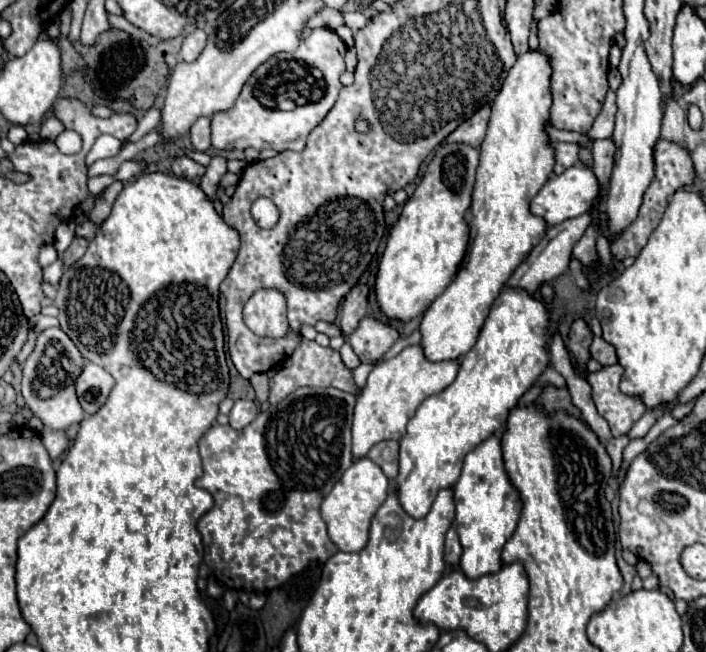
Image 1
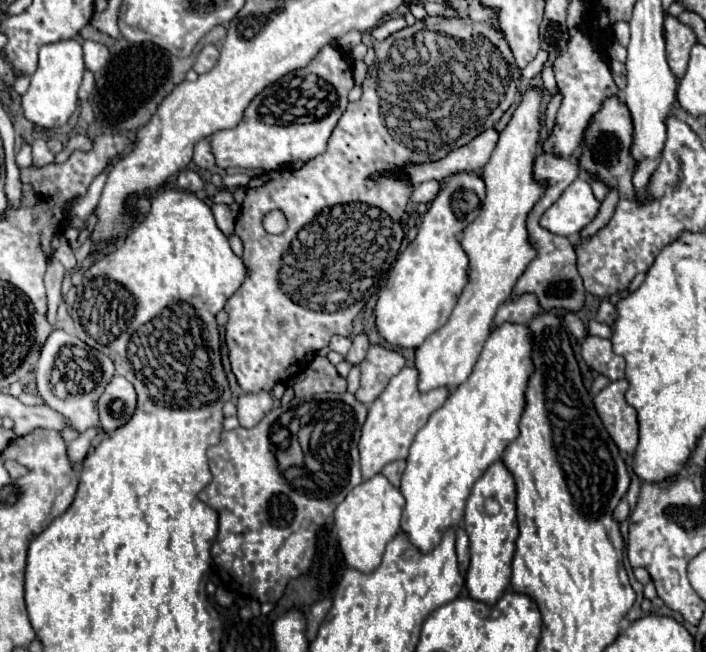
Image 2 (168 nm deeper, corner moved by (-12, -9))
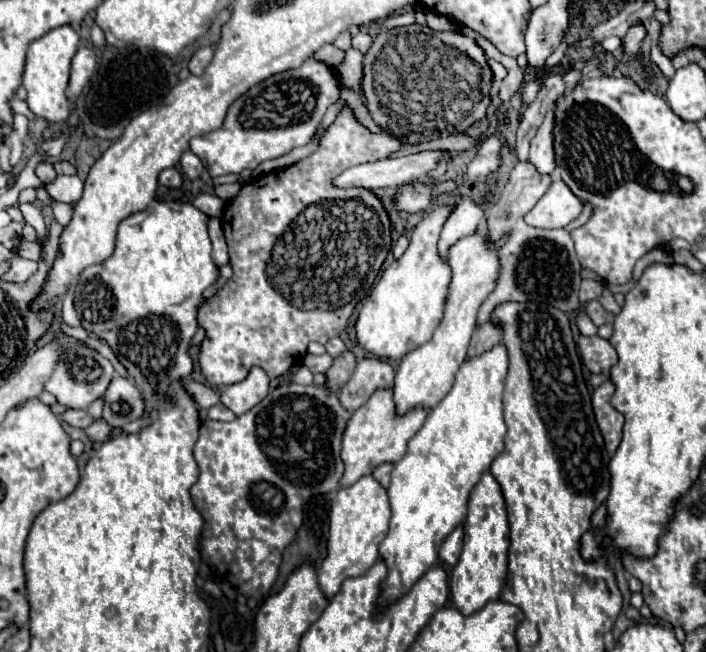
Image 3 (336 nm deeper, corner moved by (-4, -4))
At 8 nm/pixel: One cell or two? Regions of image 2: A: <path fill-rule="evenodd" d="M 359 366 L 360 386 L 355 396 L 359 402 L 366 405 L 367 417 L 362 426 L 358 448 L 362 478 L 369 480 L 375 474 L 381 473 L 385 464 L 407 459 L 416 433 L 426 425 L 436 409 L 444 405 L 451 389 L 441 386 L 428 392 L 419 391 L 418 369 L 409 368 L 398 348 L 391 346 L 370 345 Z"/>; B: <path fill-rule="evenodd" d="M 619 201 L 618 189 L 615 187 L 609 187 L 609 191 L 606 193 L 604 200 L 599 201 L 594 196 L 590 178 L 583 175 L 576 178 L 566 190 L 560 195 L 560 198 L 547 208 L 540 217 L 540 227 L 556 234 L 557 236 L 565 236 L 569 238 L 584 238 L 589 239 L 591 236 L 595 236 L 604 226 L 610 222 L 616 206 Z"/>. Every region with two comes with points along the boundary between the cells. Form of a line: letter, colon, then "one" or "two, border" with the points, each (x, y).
A: two, border (405, 364), (385, 386), (368, 407)
B: two, border (601, 201), (597, 213), (578, 233), (578, 236)

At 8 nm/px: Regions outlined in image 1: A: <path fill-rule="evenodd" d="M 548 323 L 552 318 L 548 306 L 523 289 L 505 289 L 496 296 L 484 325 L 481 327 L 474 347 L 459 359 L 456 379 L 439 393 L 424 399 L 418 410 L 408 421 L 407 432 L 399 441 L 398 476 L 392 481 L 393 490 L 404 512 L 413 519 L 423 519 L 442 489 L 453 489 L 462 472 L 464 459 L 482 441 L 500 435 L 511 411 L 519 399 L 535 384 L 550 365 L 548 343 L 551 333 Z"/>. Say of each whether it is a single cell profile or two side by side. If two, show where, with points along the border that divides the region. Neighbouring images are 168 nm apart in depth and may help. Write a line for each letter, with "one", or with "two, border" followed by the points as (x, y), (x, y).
A: one

